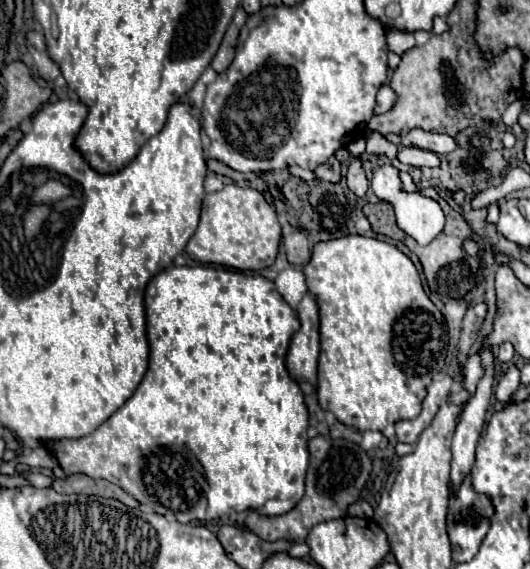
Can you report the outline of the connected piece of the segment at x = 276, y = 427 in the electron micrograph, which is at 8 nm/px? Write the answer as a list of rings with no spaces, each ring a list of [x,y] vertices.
[[[172,266],[168,270],[162,270],[156,274],[144,294],[146,304],[146,328],[148,328],[148,342],[150,342],[150,366],[132,394],[132,398],[116,410],[98,430],[94,430],[88,436],[76,438],[76,440],[60,440],[56,444],[50,444],[48,450],[58,460],[62,470],[66,474],[86,474],[90,478],[102,478],[116,486],[120,486],[124,492],[132,494],[140,504],[152,508],[158,514],[174,516],[178,522],[188,524],[192,520],[216,520],[230,512],[244,512],[244,510],[256,510],[264,516],[280,516],[292,510],[296,502],[304,496],[304,478],[308,468],[308,408],[304,404],[304,394],[298,386],[298,382],[288,374],[286,368],[286,352],[292,340],[292,334],[300,328],[296,312],[284,302],[284,298],[278,294],[274,282],[266,280],[264,276],[250,276],[246,272],[222,268],[222,266]]]

